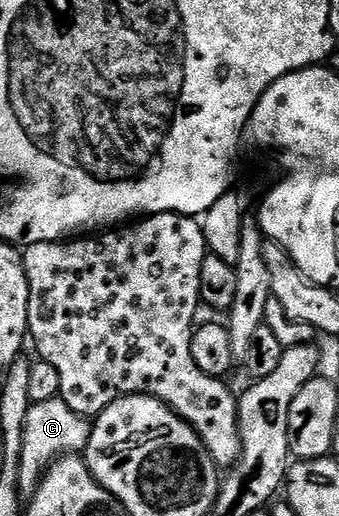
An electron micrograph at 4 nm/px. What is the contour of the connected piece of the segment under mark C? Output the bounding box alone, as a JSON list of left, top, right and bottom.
[20,398,91,498]

